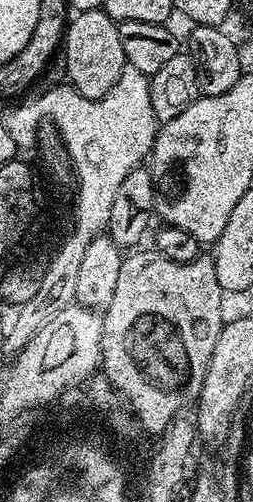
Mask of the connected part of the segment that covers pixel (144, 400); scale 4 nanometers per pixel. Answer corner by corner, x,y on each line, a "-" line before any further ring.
135,249
124,258
121,273
117,273
117,290
113,293
113,301
109,301
107,310
102,312
103,328
101,329
101,371
122,396
123,402
130,408
131,414
138,420
144,432
155,431
161,433
179,415
184,414
198,400
201,385
205,381
205,373
209,365
209,357
213,357
213,345
217,345
217,337
221,333
224,321
221,315
221,301
224,295
221,281
217,281
215,260
211,257
200,257
188,263
178,263
164,259
154,249

